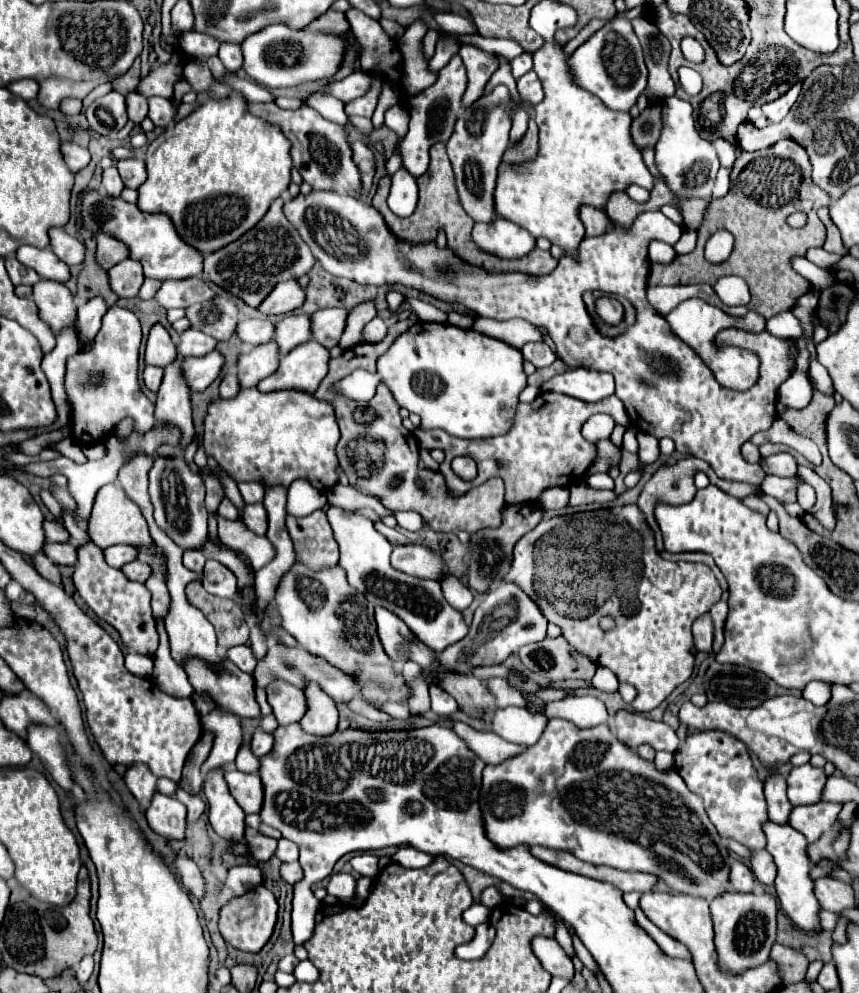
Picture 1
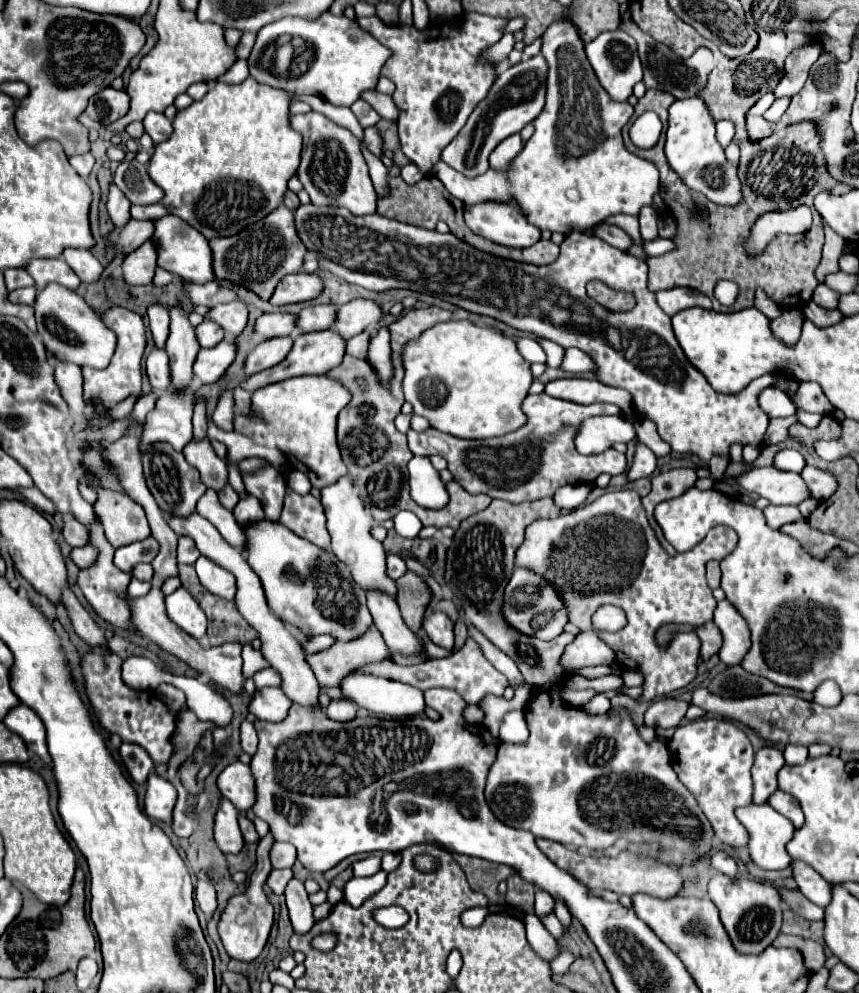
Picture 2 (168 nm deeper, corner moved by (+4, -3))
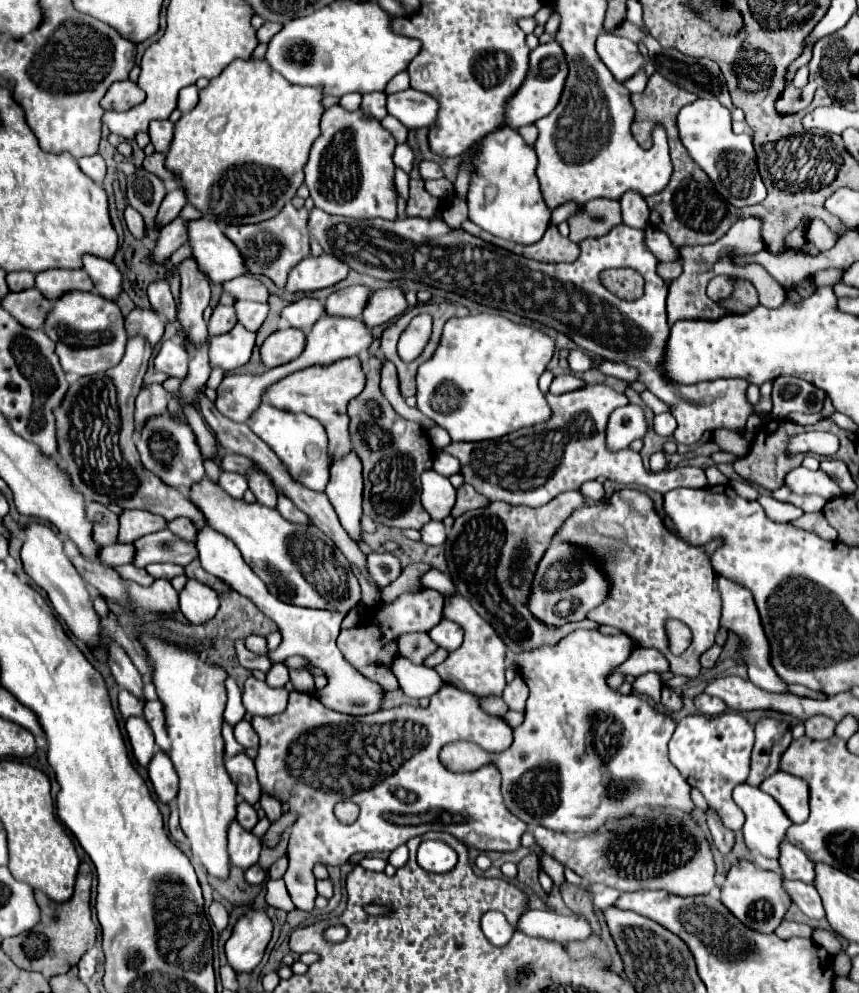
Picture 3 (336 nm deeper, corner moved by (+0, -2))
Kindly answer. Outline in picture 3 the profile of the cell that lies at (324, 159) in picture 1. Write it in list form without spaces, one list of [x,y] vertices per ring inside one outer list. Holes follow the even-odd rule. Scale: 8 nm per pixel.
[[[332,106],[322,114],[320,136],[312,144],[310,160],[304,166],[306,186],[314,206],[328,214],[350,218],[396,218],[394,190],[394,138],[380,122],[360,110],[348,112],[342,106]]]

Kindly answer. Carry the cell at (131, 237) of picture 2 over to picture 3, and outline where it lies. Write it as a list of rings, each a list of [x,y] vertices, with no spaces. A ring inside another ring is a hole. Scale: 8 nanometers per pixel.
[[[182,188],[170,190],[170,192],[166,194],[166,198],[164,198],[164,202],[162,202],[156,218],[154,218],[154,226],[160,228],[160,226],[164,226],[164,224],[170,224],[170,222],[178,216],[178,212],[182,210],[184,204],[186,204],[184,190],[182,190]]]

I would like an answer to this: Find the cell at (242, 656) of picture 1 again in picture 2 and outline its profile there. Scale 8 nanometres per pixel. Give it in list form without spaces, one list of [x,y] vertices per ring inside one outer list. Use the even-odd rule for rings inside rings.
[[[244,645],[242,649],[242,657],[244,657],[244,667],[242,667],[242,675],[248,679],[254,673],[270,667],[270,663],[262,657],[262,651],[256,651],[252,645]]]

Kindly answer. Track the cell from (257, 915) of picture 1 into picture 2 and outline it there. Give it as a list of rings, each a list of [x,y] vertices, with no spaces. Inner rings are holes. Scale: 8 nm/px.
[[[268,833],[266,837],[262,837],[258,841],[258,865],[250,877],[250,883],[248,883],[248,889],[246,893],[242,895],[236,895],[228,901],[222,917],[220,917],[220,925],[218,925],[218,933],[220,933],[220,939],[224,943],[224,949],[226,953],[232,957],[232,959],[238,959],[238,961],[254,961],[266,941],[268,941],[268,935],[270,935],[270,929],[272,929],[272,919],[274,919],[274,909],[272,905],[268,903],[266,895],[264,895],[264,883],[266,883],[266,877],[268,873],[272,871],[270,867],[270,849],[274,845],[274,839],[272,839],[272,833]]]

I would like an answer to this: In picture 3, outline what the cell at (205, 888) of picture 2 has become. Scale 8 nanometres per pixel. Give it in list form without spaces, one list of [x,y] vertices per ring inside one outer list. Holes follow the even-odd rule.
[[[212,900],[210,908],[208,908],[208,915],[217,930],[226,928],[226,924],[228,924],[228,910],[218,900]]]

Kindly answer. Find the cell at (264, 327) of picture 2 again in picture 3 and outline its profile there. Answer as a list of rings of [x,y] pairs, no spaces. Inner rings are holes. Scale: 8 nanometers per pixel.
[[[302,298],[294,304],[288,304],[284,310],[282,310],[282,318],[288,320],[288,324],[292,328],[298,328],[298,330],[308,330],[312,328],[312,324],[324,314],[324,306],[322,302],[314,300],[314,298]]]

